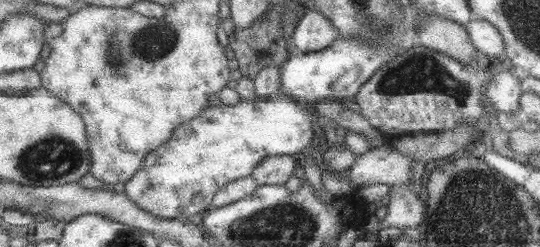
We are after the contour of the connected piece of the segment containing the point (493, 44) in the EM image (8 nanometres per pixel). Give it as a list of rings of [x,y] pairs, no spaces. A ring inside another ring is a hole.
[[[470,20],[466,22],[468,38],[473,48],[488,57],[490,60],[500,58],[504,51],[502,37],[496,28],[485,20]]]

